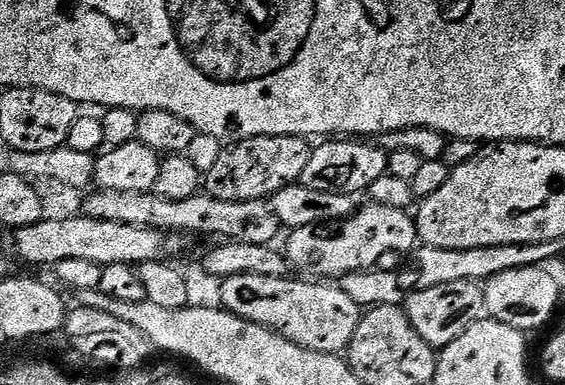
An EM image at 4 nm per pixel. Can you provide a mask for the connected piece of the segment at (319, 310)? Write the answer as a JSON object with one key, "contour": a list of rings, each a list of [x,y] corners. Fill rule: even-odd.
{"contour":[[[233,274],[220,282],[219,301],[233,314],[268,326],[307,350],[338,355],[346,352],[362,319],[362,306],[357,305],[338,284],[295,278]]]}

